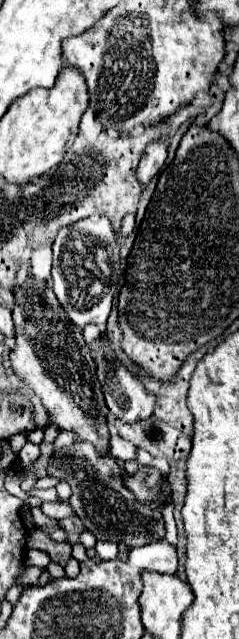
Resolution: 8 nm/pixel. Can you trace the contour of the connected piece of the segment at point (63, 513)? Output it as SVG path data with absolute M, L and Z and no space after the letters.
M43 502L41 510L44 515L56 520L75 514L68 502Z

